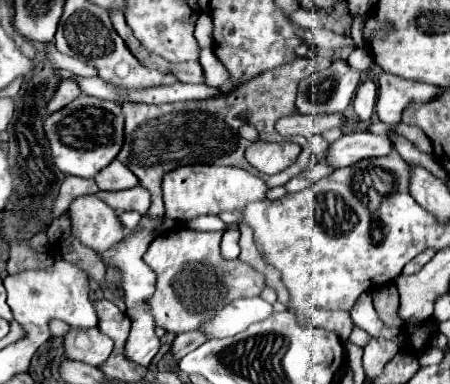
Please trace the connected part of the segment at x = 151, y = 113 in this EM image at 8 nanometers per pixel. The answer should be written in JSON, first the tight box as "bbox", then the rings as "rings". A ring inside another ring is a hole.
{"bbox":[118,65,312,221],"rings":[[[292,65],[278,67],[274,71],[266,71],[246,83],[240,83],[230,95],[206,101],[184,101],[184,103],[164,103],[164,105],[148,105],[148,103],[126,103],[122,107],[122,115],[126,121],[124,145],[118,153],[118,159],[138,177],[140,187],[148,189],[152,195],[150,209],[146,211],[148,219],[164,221],[165,208],[162,200],[162,175],[180,167],[180,165],[196,165],[200,159],[210,159],[216,165],[234,165],[250,171],[252,175],[260,177],[268,187],[284,185],[294,175],[302,173],[310,159],[312,151],[304,137],[294,137],[292,141],[302,147],[300,157],[294,165],[280,171],[280,175],[266,175],[256,171],[244,157],[250,141],[238,135],[240,125],[250,123],[258,131],[258,141],[290,141],[278,133],[274,133],[274,121],[284,115],[292,115],[296,109],[296,83],[290,81]]]}

